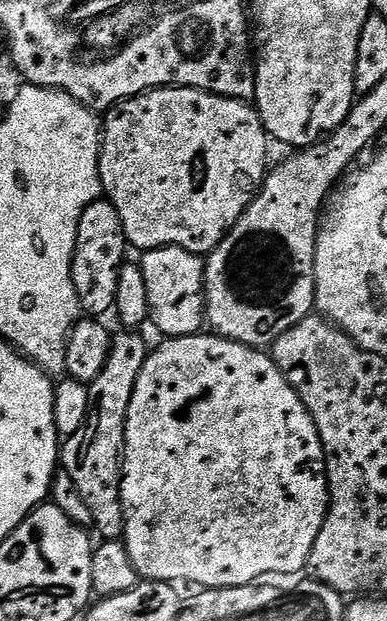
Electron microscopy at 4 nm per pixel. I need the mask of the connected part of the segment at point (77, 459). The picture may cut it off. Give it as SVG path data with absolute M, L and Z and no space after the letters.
M120 331L120 333L117 332L115 336L113 336L112 346L110 347L110 355L106 359L106 365L102 367L100 374L98 374L90 383L90 389L94 396L88 402L88 414L86 415L86 419L82 423L82 427L78 430L78 432L63 442L60 451L59 464L62 466L63 472L68 473L70 475L70 479L74 479L74 487L78 487L78 495L82 495L83 502L86 503L86 507L90 510L95 532L100 532L101 534L99 536L106 541L118 541L121 540L124 535L124 512L122 511L122 503L120 502L120 474L122 472L122 454L124 452L124 424L128 418L130 399L134 395L134 383L138 379L138 375L142 371L142 367L146 363L146 359L148 358L148 354L150 352L150 345L147 345L147 343L139 337L140 335L141 334L136 331Z

